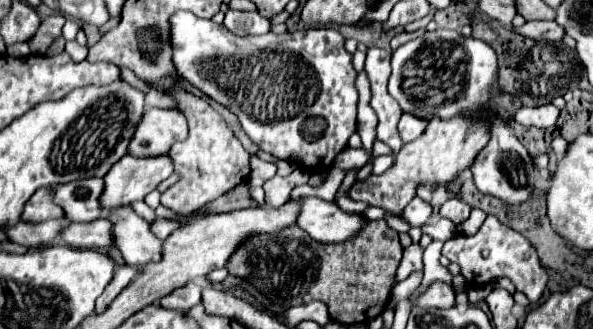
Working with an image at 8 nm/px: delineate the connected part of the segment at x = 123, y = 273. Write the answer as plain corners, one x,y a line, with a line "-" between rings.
120,265
120,267
114,271
112,281
110,281
108,287
104,289
104,293
96,299
96,313
106,311
106,307
110,305
110,301
136,277
136,271
138,271
138,267
134,267
134,265

